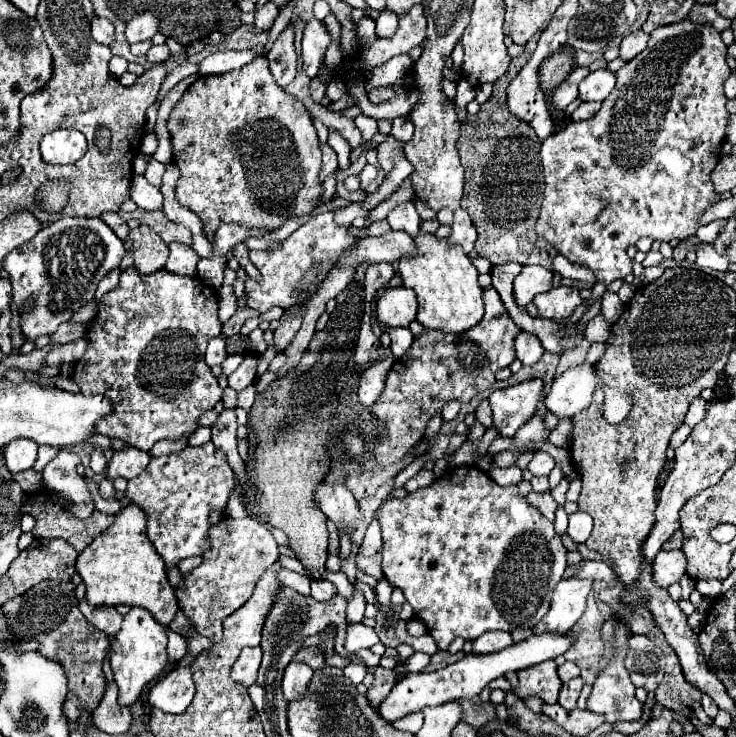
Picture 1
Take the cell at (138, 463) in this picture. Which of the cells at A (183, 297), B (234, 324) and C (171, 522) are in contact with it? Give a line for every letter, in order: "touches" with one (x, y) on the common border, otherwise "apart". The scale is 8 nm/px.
A: touches (138, 448)
B: apart
C: touches (142, 470)

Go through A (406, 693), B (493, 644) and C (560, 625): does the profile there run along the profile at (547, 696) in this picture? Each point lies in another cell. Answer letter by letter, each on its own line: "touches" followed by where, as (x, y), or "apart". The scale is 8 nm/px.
A: touches (535, 664)
B: apart
C: apart

